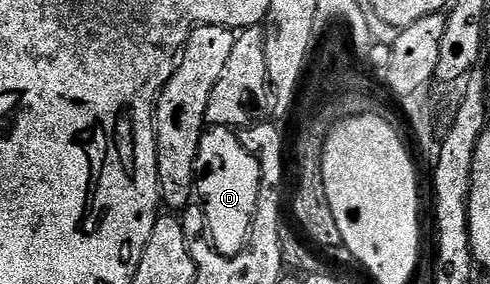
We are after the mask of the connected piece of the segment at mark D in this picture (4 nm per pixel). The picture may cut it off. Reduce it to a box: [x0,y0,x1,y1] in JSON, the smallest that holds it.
[197,125,263,256]

